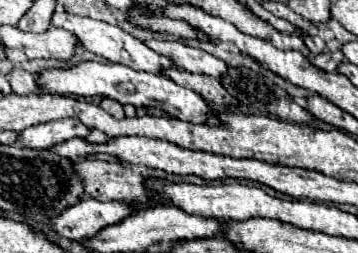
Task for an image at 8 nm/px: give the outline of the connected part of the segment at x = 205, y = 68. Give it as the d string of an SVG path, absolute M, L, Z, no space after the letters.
M145 40L145 44L159 52L161 56L173 60L175 68L185 70L185 72L199 72L199 74L209 74L219 78L223 72L227 72L227 64L209 52L201 48L187 46L183 42L169 42L169 40Z

